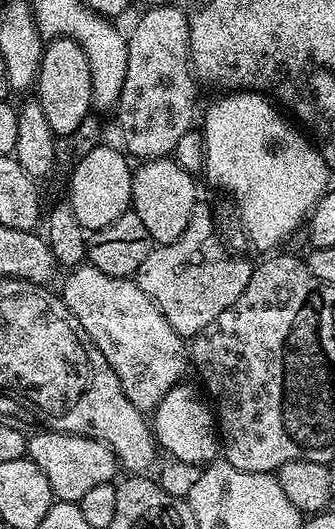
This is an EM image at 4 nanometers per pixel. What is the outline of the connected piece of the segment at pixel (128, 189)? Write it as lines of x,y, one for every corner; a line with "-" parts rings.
99,145
91,149
91,153
87,153
87,157
83,157
83,161
79,161
79,165
68,176
67,201
71,209
75,209
75,217
79,217
79,225
83,225
89,233
111,225
122,214
130,210
133,201
134,168
129,167
130,160
126,152
105,146

